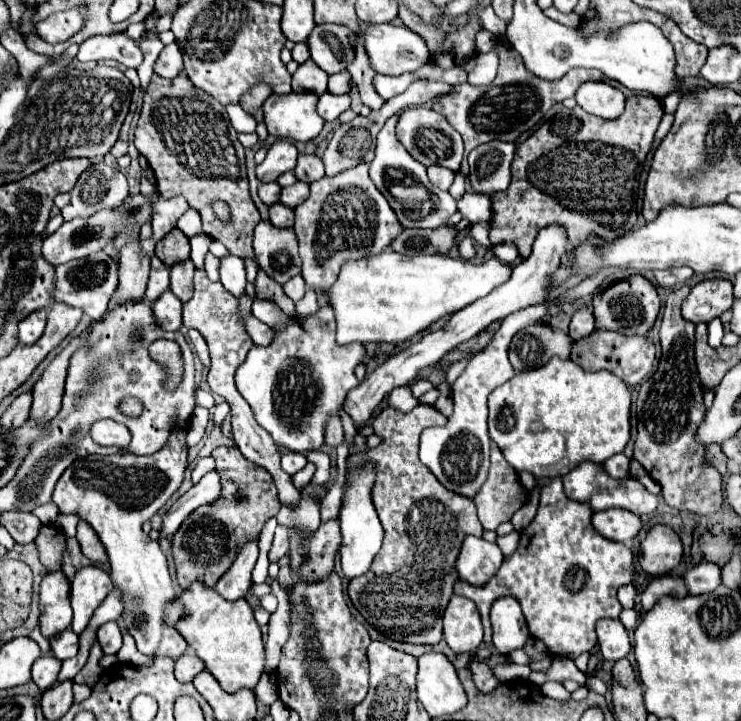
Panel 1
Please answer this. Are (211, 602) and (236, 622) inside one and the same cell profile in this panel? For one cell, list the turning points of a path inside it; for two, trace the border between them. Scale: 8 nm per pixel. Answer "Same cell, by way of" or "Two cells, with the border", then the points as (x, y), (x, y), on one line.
Same cell, by way of (222, 604)

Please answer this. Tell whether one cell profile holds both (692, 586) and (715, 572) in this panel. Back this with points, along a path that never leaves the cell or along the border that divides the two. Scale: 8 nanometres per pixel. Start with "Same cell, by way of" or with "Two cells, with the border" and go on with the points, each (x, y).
Same cell, by way of (692, 574)

